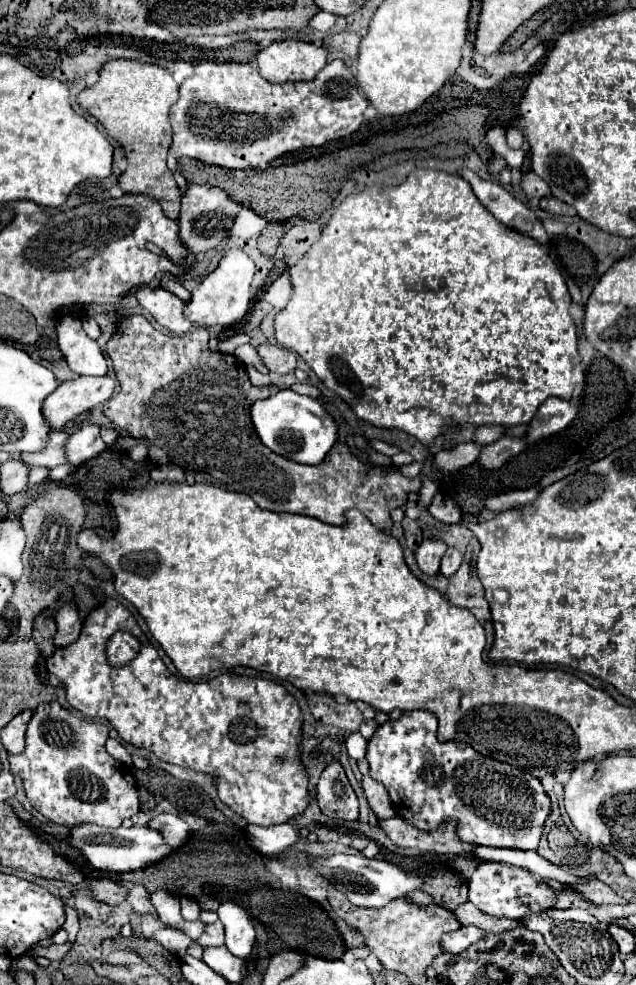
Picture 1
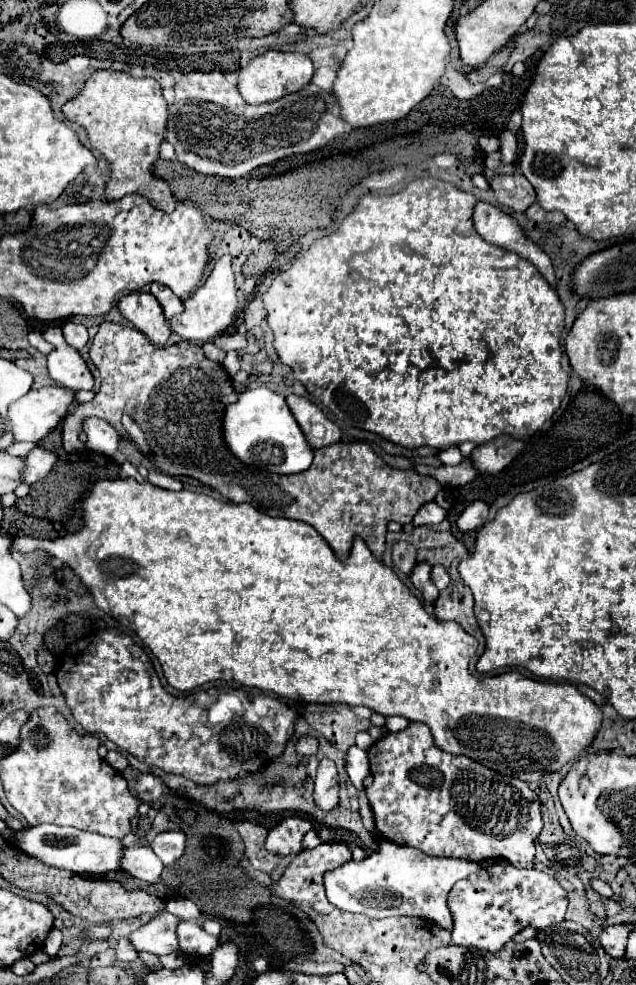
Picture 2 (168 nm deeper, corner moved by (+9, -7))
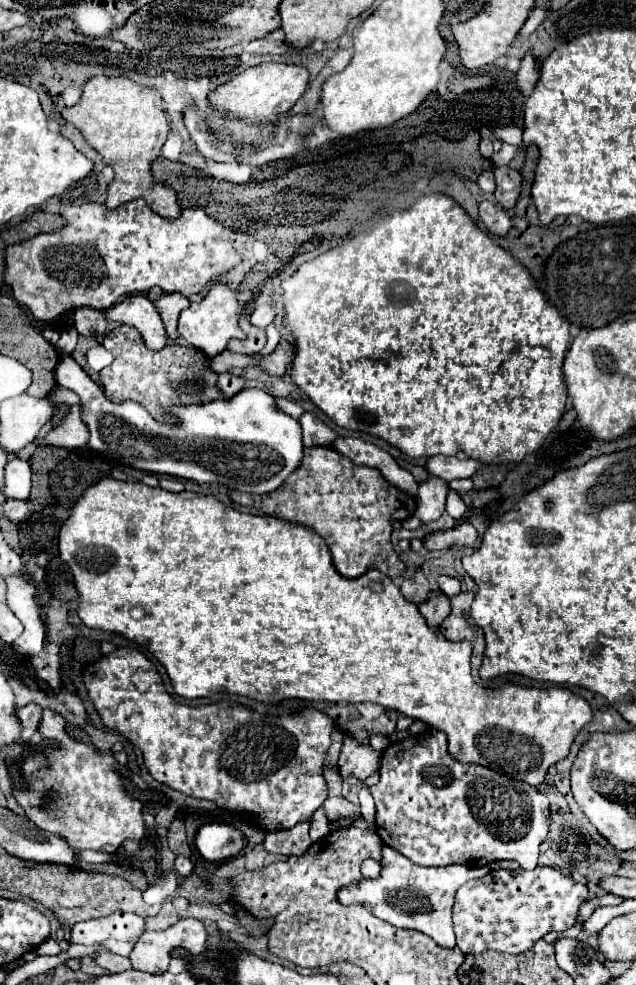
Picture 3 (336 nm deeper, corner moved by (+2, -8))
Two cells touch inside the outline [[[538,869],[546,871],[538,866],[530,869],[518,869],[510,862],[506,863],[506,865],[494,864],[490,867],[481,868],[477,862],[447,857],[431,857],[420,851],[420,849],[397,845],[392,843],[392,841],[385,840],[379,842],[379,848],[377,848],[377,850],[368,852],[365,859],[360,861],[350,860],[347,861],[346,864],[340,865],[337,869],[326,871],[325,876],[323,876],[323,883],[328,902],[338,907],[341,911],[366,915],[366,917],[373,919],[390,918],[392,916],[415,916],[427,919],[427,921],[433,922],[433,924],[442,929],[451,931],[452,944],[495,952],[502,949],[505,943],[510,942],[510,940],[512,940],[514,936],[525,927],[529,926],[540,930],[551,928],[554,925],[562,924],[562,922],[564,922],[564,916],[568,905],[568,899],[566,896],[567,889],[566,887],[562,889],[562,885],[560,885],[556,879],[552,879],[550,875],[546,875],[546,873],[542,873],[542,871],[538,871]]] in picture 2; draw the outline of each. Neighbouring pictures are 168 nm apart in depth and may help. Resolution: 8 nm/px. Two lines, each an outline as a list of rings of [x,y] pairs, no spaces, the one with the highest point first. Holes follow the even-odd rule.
[[[379,842],[379,848],[368,852],[365,859],[347,861],[337,869],[326,871],[323,883],[328,902],[341,911],[366,915],[373,919],[390,918],[392,916],[415,916],[451,931],[454,928],[454,919],[448,907],[448,897],[457,881],[469,877],[471,873],[481,869],[477,862],[465,861],[456,858],[431,857],[413,847],[406,847],[392,843]]]
[[[510,862],[494,864],[457,881],[448,897],[454,919],[451,943],[495,952],[525,927],[540,930],[562,924],[568,905],[567,889],[538,869],[546,871],[538,866],[518,869]]]

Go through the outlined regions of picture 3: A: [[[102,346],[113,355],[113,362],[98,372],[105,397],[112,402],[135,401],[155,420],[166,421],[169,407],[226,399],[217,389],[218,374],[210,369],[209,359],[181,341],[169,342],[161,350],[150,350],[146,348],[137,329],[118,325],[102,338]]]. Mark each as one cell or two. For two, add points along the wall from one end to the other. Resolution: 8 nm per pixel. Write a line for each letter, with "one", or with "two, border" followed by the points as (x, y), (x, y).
A: one

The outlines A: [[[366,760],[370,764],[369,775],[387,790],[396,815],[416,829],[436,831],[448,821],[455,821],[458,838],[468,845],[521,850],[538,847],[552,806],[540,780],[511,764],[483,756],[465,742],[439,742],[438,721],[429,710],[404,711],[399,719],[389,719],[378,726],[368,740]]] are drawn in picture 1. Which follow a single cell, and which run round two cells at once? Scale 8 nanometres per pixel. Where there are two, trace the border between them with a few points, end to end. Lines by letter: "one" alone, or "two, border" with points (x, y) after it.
A: one

